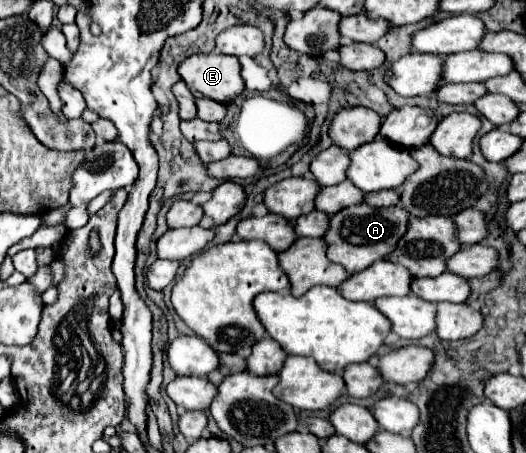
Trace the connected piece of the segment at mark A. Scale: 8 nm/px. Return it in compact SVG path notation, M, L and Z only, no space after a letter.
M356 204L350 208L340 210L338 214L330 216L330 228L324 234L326 240L326 254L332 262L342 264L350 274L360 272L372 266L376 260L382 260L394 244L404 236L406 224L410 214L404 208L388 206L388 208L370 208L368 204Z

